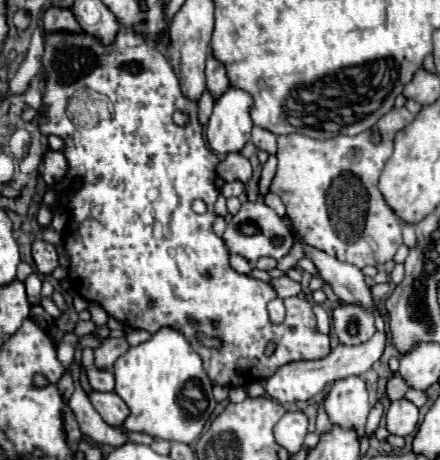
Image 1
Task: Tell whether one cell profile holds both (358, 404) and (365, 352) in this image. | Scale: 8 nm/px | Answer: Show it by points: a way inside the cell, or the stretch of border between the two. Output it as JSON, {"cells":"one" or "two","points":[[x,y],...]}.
{"cells":"two","points":[[325,391],[338,379],[351,377],[352,375],[364,377]]}

